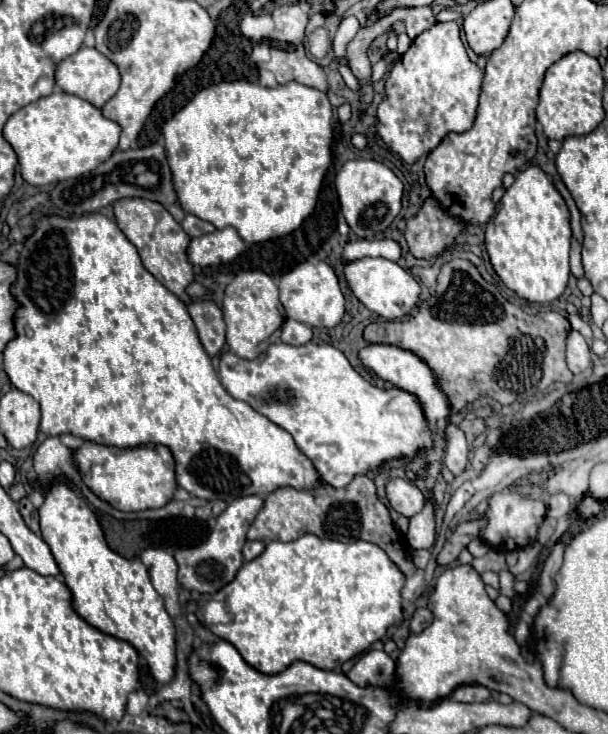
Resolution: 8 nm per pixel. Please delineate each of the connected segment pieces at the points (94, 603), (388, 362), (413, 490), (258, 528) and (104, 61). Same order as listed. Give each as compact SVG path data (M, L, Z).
M57 483L45 493L45 503L39 509L39 525L41 525L41 537L49 545L51 553L55 557L55 563L63 575L63 581L71 591L73 609L89 625L97 627L99 631L105 631L107 635L113 635L117 639L131 643L137 649L137 653L147 661L153 681L169 683L175 675L175 663L177 663L175 661L175 625L173 625L169 613L165 611L161 595L151 585L147 567L137 559L135 561L125 559L119 553L109 549L97 517L69 485Z
M367 345L365 349L359 351L359 361L371 369L379 379L383 381L389 381L393 383L395 387L411 393L417 397L417 401L421 403L423 407L423 415L427 419L427 423L437 423L439 419L445 419L449 415L449 403L447 403L447 397L443 395L443 391L439 389L431 369L417 357L413 355L411 351L405 351L405 349L399 349L395 345Z
M389 477L385 483L385 491L387 491L387 499L389 499L391 507L399 515L413 517L415 513L419 513L423 509L425 495L409 479Z
M355 475L353 481L343 487L335 489L329 487L325 481L319 481L313 489L295 489L295 487L279 487L265 497L265 505L255 517L249 527L247 539L259 539L263 543L269 541L293 541L305 533L313 533L323 539L337 539L337 541L369 541L379 545L389 559L401 567L401 571L411 577L415 573L415 565L407 559L407 545L405 537L395 529L389 509L379 501L375 493L375 485L367 475Z
M82 46L77 53L65 57L57 69L55 69L55 83L65 91L65 93L71 93L71 95L77 95L89 103L93 103L95 107L103 107L119 89L119 83L121 83L121 77L119 77L119 71L117 67L105 57L101 55L95 47Z

